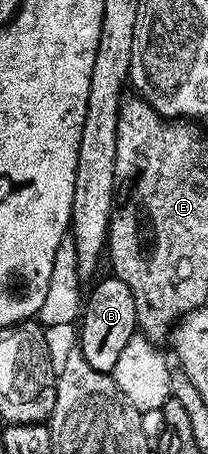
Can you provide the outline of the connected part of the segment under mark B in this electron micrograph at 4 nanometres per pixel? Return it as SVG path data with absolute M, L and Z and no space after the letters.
M107 276L92 291L87 291L82 313L78 318L78 348L90 364L90 368L98 368L98 372L111 374L118 361L118 356L130 344L131 338L138 333L136 325L136 309L134 308L134 292L124 281L115 276Z

